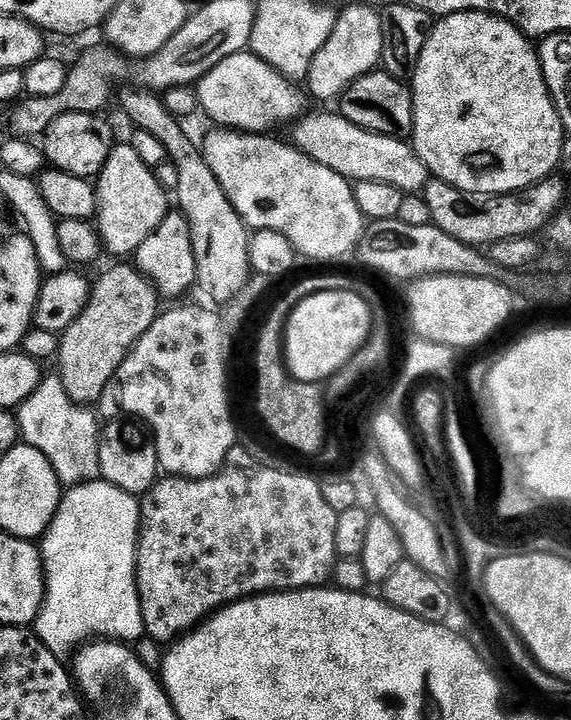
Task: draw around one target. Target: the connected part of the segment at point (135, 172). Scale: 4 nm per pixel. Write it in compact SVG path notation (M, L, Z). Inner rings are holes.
M117 143L113 147L110 158L106 158L106 166L101 170L98 179L95 181L96 189L96 210L98 213L98 231L103 247L108 248L116 255L116 258L131 257L142 246L142 242L146 242L146 238L150 238L150 234L154 232L160 224L163 224L164 217L169 215L168 208L169 193L165 192L164 187L158 182L155 171L146 166L146 162L142 162L142 158L138 158L138 150L134 150L131 143Z

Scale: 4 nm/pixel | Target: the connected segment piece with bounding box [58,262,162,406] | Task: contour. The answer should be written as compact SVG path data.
M116 262L109 272L94 280L86 310L82 310L80 317L60 336L58 375L73 400L81 406L92 406L104 391L109 391L118 366L122 366L133 346L150 330L162 311L162 296L156 285L139 267L129 264Z

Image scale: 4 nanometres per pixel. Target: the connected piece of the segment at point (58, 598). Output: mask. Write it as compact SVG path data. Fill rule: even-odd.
M103 478L94 480L90 484L77 484L69 487L63 493L60 508L56 512L56 517L53 518L52 524L48 531L42 537L42 552L44 555L44 604L40 607L40 613L36 616L34 621L34 631L40 637L40 641L49 647L52 644L52 636L62 636L54 632L52 626L52 618L78 618L78 622L70 622L70 634L66 636L64 642L58 644L52 652L61 658L68 658L73 655L81 646L95 641L97 638L107 638L117 642L133 642L132 640L145 639L146 633L144 631L144 611L140 605L140 586L136 579L136 553L140 542L142 533L142 504L137 497L132 496L128 492L118 490L118 486L107 484Z

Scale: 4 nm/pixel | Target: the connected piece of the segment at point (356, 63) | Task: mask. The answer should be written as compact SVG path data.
M354 4L346 12L340 12L336 17L336 25L326 46L314 58L308 71L306 88L320 100L336 100L348 92L352 85L359 82L368 72L377 71L379 62L384 56L384 41L386 28L380 21L380 16L372 8L364 4Z

